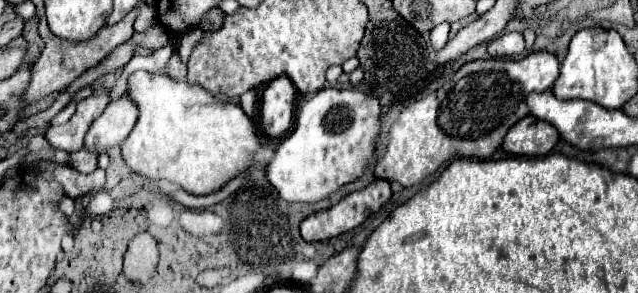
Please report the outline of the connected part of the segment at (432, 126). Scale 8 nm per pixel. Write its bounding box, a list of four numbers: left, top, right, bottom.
[375,51,559,187]

